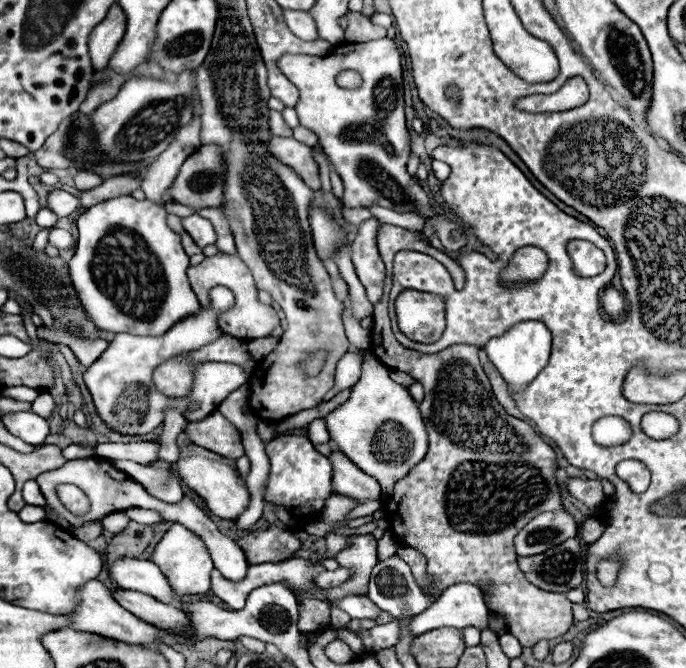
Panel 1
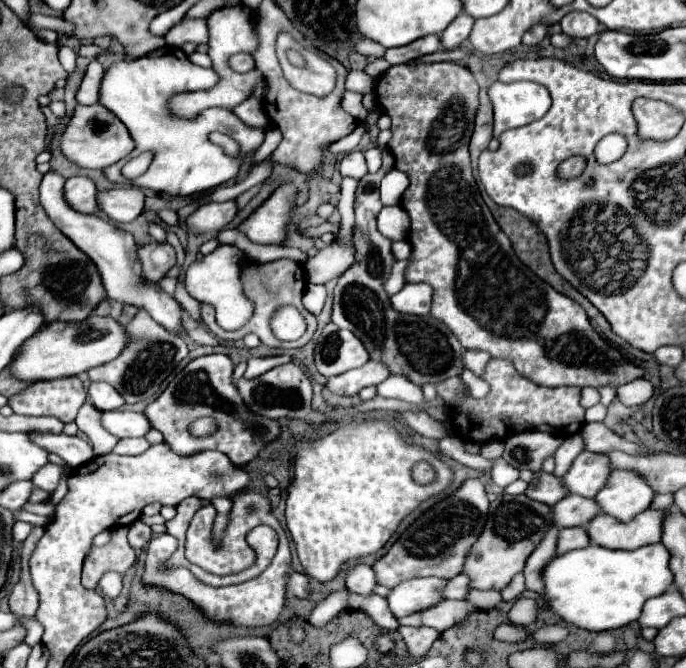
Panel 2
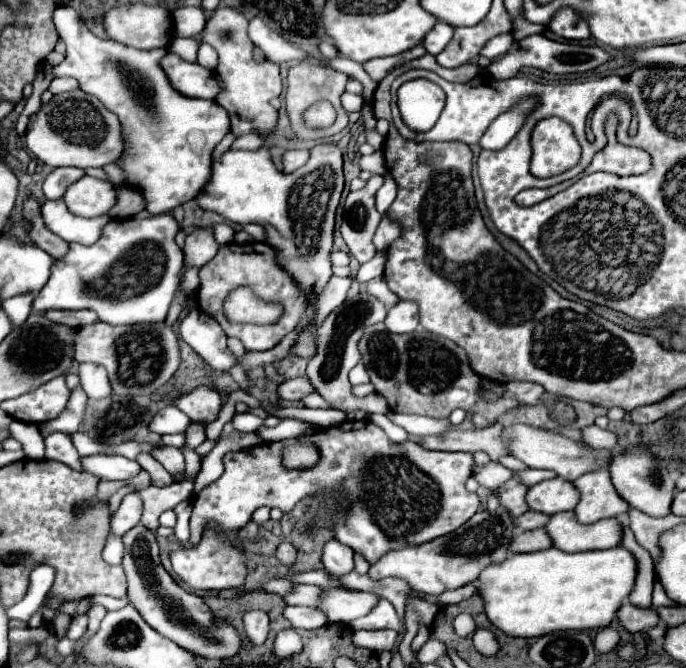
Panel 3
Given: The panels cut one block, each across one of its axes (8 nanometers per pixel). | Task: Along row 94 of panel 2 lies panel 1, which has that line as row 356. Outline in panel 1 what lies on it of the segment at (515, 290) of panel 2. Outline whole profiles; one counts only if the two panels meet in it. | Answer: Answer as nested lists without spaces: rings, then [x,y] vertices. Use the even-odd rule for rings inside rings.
[[[382,224],[378,230],[378,250],[386,264],[386,280],[384,280],[384,296],[374,304],[374,328],[382,328],[382,342],[374,346],[376,358],[388,368],[406,372],[416,382],[424,386],[424,400],[420,402],[420,412],[424,416],[424,424],[430,436],[430,448],[426,458],[414,466],[410,474],[396,482],[394,494],[384,500],[382,514],[388,518],[390,528],[398,542],[416,548],[428,560],[426,572],[432,576],[430,594],[440,596],[448,586],[470,582],[476,584],[486,600],[488,610],[494,610],[504,622],[508,634],[516,636],[524,648],[532,648],[538,640],[552,640],[568,632],[572,626],[572,604],[564,594],[554,594],[536,588],[530,584],[524,574],[518,570],[516,552],[514,552],[514,536],[530,518],[540,512],[562,510],[562,498],[556,484],[556,454],[554,450],[522,420],[506,414],[506,410],[496,402],[492,394],[490,380],[486,378],[482,364],[478,360],[478,348],[468,344],[452,344],[436,354],[422,354],[410,348],[404,348],[390,330],[388,318],[388,292],[390,292],[390,268],[394,254],[398,250],[420,250],[438,262],[442,262],[454,278],[456,290],[464,288],[464,272],[462,268],[444,252],[434,246],[422,242],[416,232]]]

